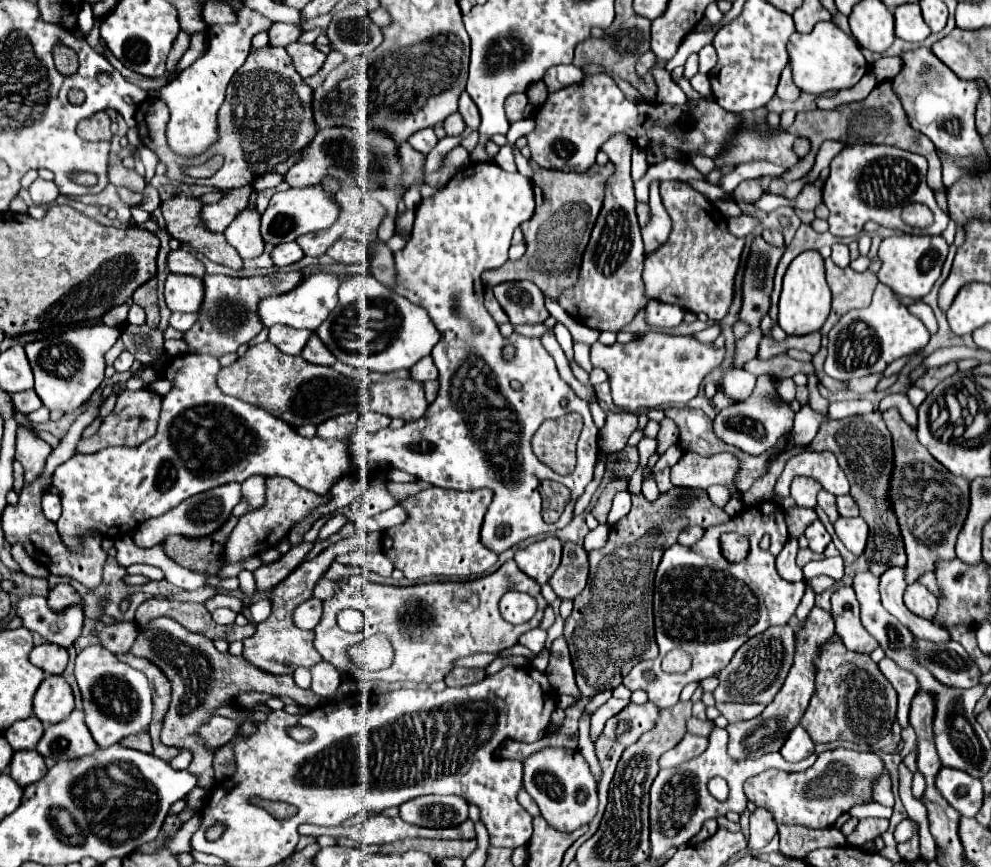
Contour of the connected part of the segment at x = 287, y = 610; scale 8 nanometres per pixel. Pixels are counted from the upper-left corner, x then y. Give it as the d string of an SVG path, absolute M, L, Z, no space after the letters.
M355 533L347 539L341 539L333 545L329 545L323 553L319 553L315 559L311 561L303 561L285 581L281 581L273 591L271 591L271 603L273 603L273 611L271 615L257 625L257 631L253 637L245 639L243 645L243 659L249 661L251 665L255 665L257 669L271 673L271 675L293 675L293 671L297 667L313 667L317 665L323 657L317 653L317 649L313 649L313 631L305 631L299 629L293 623L293 611L297 609L297 605L301 605L303 601L307 601L313 593L313 585L317 583L317 579L329 569L329 565L333 563L333 559L337 555L355 551L355 549L367 549L367 551L379 551L381 549L381 539L375 533Z

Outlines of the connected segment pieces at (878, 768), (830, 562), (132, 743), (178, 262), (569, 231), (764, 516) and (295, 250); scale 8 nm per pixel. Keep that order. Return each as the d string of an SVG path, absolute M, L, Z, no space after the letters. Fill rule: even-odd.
M833 749L821 753L813 767L803 773L785 773L771 769L751 777L749 781L745 781L745 795L757 807L767 809L777 825L805 825L823 829L831 827L837 817L847 813L851 807L871 803L873 785L883 769L883 759L877 753Z
M837 555L837 557L825 557L821 561L807 563L803 567L803 573L805 573L805 579L807 581L813 579L813 577L817 577L817 575L829 575L835 581L839 581L843 577L843 567L845 567L843 565L843 559L841 559L841 555Z
M139 733L137 737L127 737L121 745L129 747L129 749L137 749L137 751L145 751L145 753L151 753L153 747L151 747L151 737L147 733Z
M177 249L171 251L167 257L167 265L171 269L171 273L179 273L179 275L193 275L193 277L205 277L205 265L187 249Z
M609 161L607 165L593 165L589 167L585 173L553 173L547 169L537 169L535 165L535 183L551 183L551 207L539 207L535 213L535 245L527 245L525 255L519 261L509 261L505 265L501 265L499 269L489 269L481 275L483 285L487 289L505 283L505 281L523 281L529 279L533 281L549 299L559 301L559 295L565 289L571 289L577 285L579 279L579 269L581 269L581 259L585 253L585 247L589 243L589 235L591 229L595 225L595 219L599 215L601 203L603 203L603 189L605 189L605 181L607 177L613 173L613 163Z
M763 501L745 507L729 525L717 525L705 529L701 541L691 547L673 545L663 553L655 581L655 633L659 643L659 657L653 661L641 661L625 675L623 685L631 691L643 689L649 701L657 707L673 707L679 701L681 689L691 681L717 675L735 651L751 637L763 633L773 625L787 625L795 615L795 609L805 593L803 583L785 581L775 569L775 557L789 539L783 509L775 503ZM739 533L749 539L749 553L743 561L731 563L723 557L721 535ZM763 535L769 535L771 545L767 551L759 547ZM671 649L683 649L691 655L691 669L685 673L665 673L661 659ZM645 669L657 671L657 683L643 679Z
M295 241L287 243L287 245L277 245L277 249L271 251L271 259L277 267L287 267L287 265L299 261L301 257L303 257L303 251Z

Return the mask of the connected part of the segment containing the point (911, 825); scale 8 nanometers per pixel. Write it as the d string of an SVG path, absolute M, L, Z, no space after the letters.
M907 817L907 819L903 819L903 821L897 825L897 829L895 829L895 841L897 841L897 843L905 843L905 841L909 841L913 835L917 835L917 833L919 833L919 823Z

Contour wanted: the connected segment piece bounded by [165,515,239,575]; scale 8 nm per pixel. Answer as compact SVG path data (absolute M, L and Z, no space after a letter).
M231 515L215 533L207 537L191 539L185 535L171 535L165 541L165 553L185 569L205 571L209 575L215 575L221 567L217 559L223 553L223 545L235 527L235 521L239 519Z

